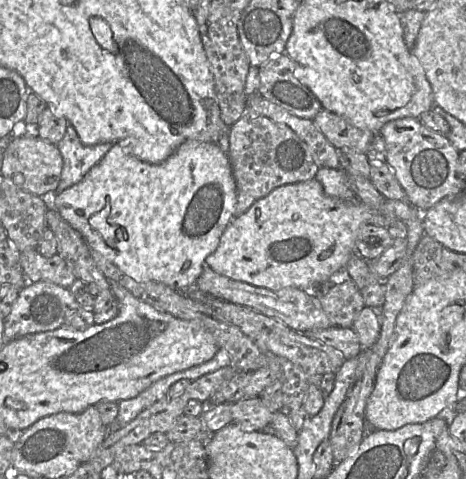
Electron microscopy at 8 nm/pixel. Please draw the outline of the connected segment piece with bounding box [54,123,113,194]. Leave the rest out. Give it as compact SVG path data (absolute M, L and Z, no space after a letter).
M68 123L64 137L56 146L63 158L60 182L54 191L54 194L59 194L79 183L104 158L113 143L86 146L81 142L75 128Z

